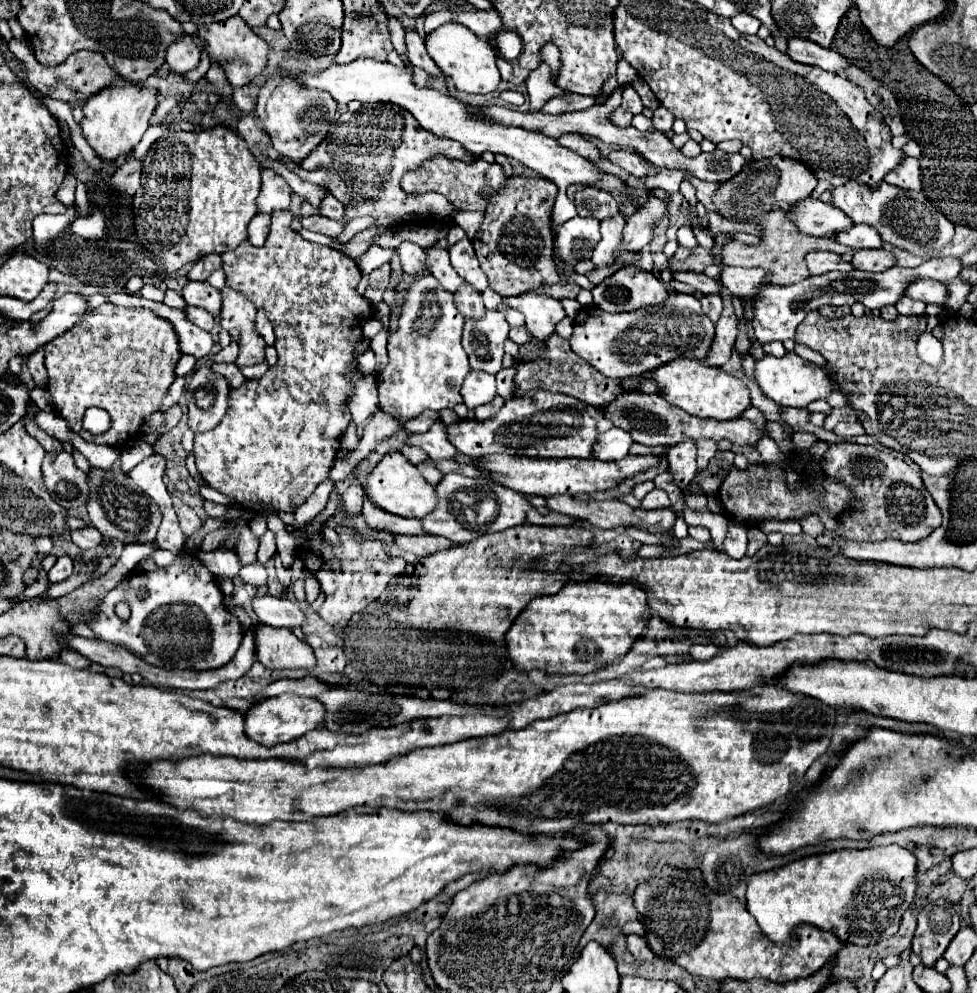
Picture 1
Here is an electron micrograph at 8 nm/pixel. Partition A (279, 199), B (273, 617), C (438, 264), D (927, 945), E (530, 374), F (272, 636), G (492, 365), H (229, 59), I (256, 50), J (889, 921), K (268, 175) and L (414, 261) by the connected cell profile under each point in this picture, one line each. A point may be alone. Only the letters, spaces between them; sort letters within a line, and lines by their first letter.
A K
B
C
D
E
F
G
H I
J
L

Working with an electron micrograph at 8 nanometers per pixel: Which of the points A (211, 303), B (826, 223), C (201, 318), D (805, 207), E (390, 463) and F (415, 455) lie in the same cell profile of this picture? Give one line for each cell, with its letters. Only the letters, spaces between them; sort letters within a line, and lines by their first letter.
A
B D
C
E
F

